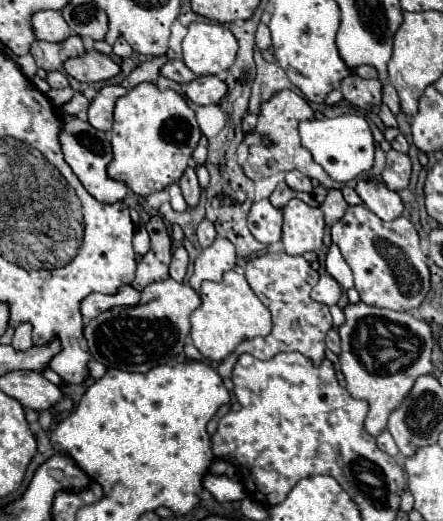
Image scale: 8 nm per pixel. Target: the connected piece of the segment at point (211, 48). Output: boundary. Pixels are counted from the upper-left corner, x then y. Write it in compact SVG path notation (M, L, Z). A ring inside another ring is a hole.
M191 23L189 33L183 39L183 63L195 75L219 75L227 71L237 55L237 39L221 23Z

